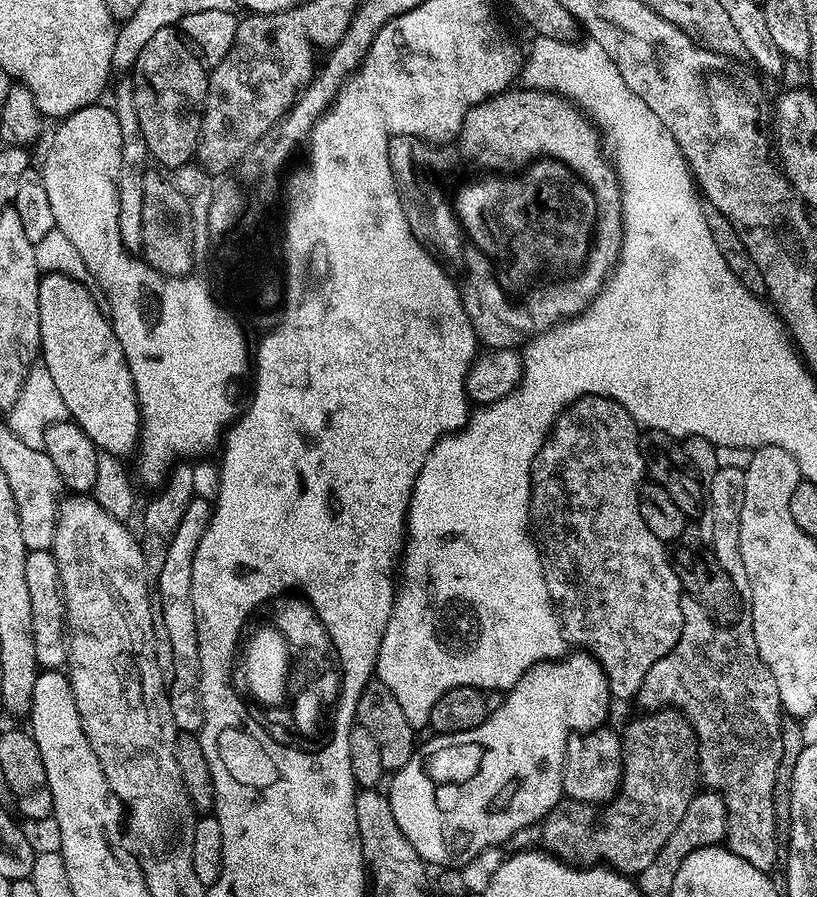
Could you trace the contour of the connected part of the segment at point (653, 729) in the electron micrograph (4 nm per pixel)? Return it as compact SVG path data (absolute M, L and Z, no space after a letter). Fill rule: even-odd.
M665 706L636 716L622 731L620 745L624 751L624 765L620 788L611 800L592 804L588 800L561 799L544 817L541 828L542 844L558 860L573 866L607 866L629 878L639 877L658 850L666 846L666 838L674 834L686 806L690 806L698 791L698 744L696 731L683 712Z

